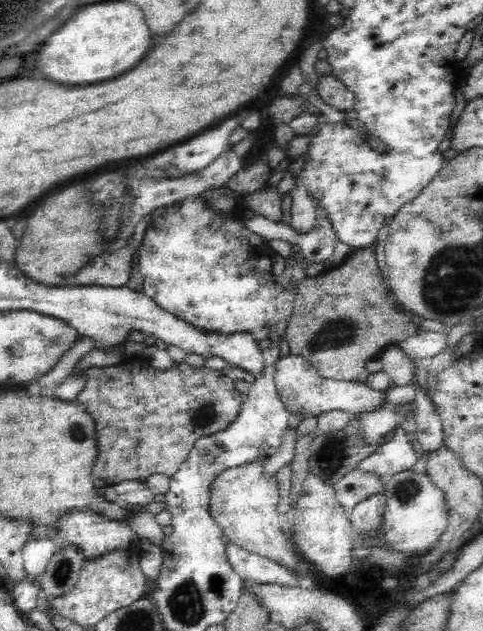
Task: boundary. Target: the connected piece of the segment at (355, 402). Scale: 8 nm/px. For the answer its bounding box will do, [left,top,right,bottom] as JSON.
[274,355,386,418]

